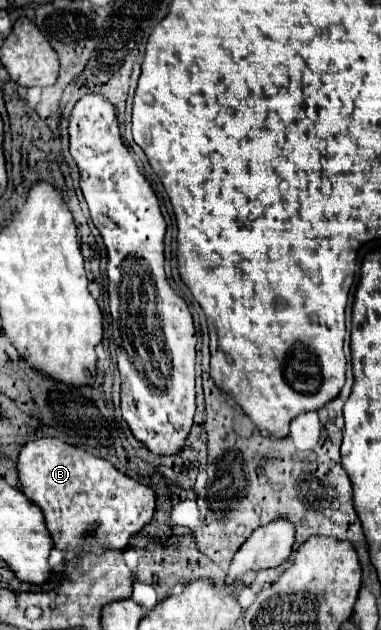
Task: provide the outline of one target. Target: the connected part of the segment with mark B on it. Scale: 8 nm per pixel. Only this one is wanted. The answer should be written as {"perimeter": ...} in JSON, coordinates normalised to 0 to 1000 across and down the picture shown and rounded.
{"perimeter":[[[150,695],[71,702],[45,727],[45,752],[66,787],[113,810],[144,870],[165,876],[270,879],[276,873],[328,873],[339,854],[391,832],[407,813],[396,775],[307,749],[291,733]]]}

